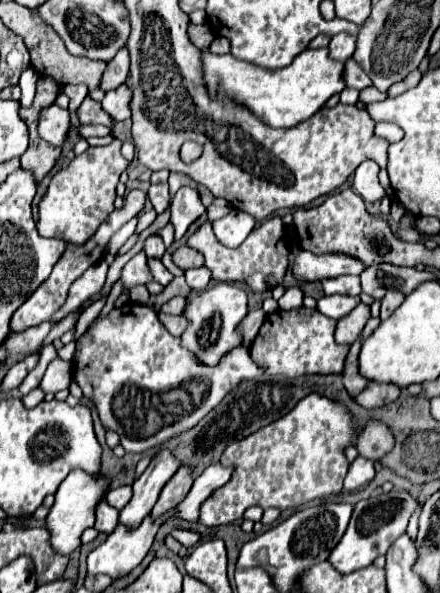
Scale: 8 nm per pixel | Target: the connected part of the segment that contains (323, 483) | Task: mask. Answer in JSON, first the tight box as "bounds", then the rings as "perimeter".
{"bounds":[198,392,354,526],"perimeter":[[[310,392],[292,408],[292,412],[288,412],[288,416],[230,444],[222,452],[220,464],[234,468],[232,480],[224,484],[220,492],[212,492],[204,506],[200,506],[198,520],[206,526],[222,526],[240,520],[250,506],[260,506],[264,510],[270,506],[280,510],[294,508],[298,506],[292,500],[294,492],[302,492],[302,502],[338,494],[348,472],[344,448],[352,444],[354,432],[354,414],[344,408],[342,402]]]}

